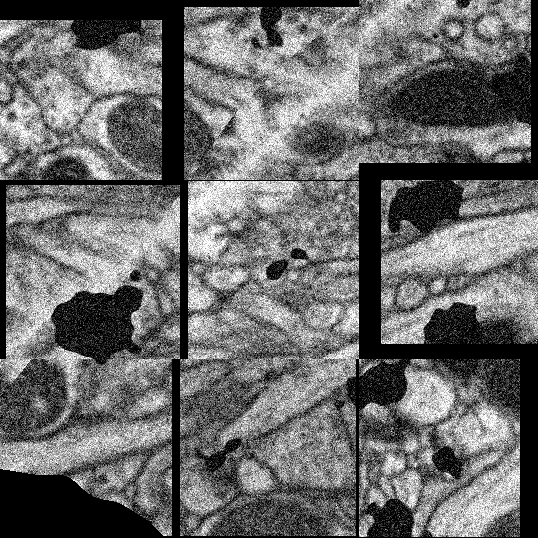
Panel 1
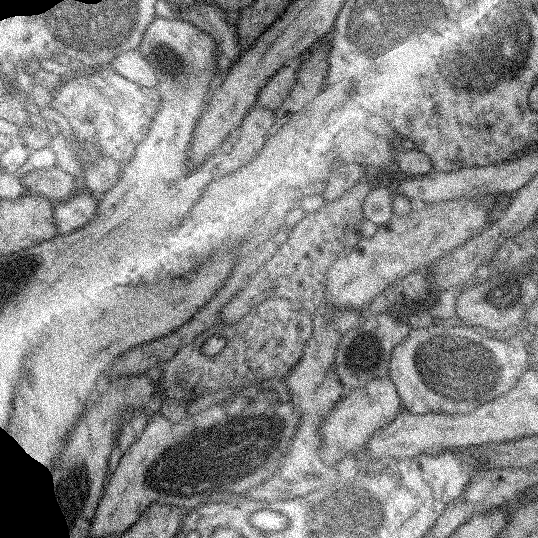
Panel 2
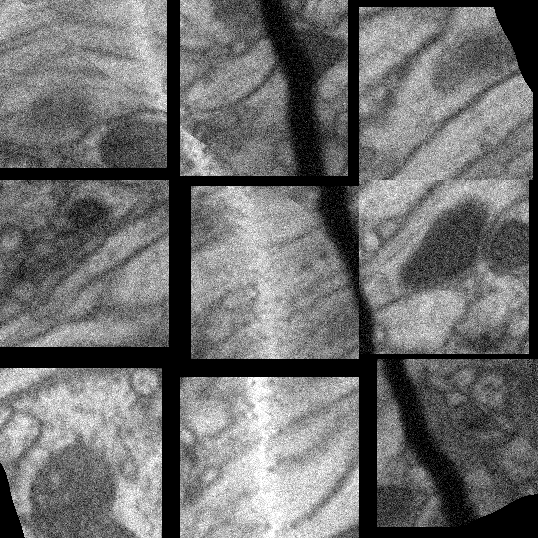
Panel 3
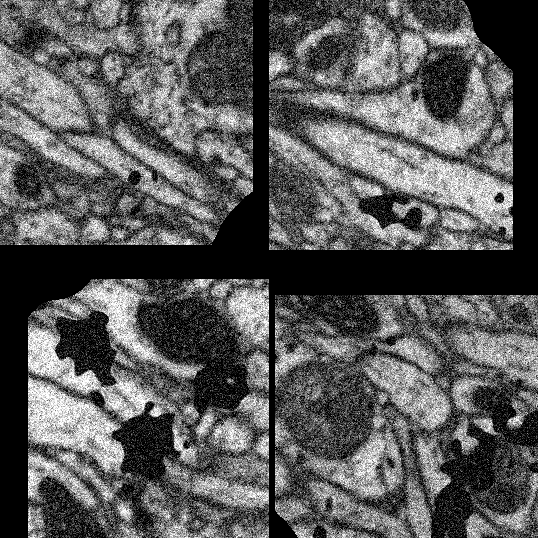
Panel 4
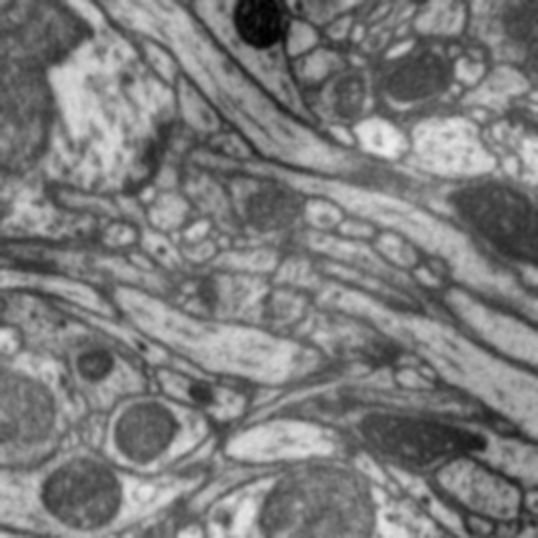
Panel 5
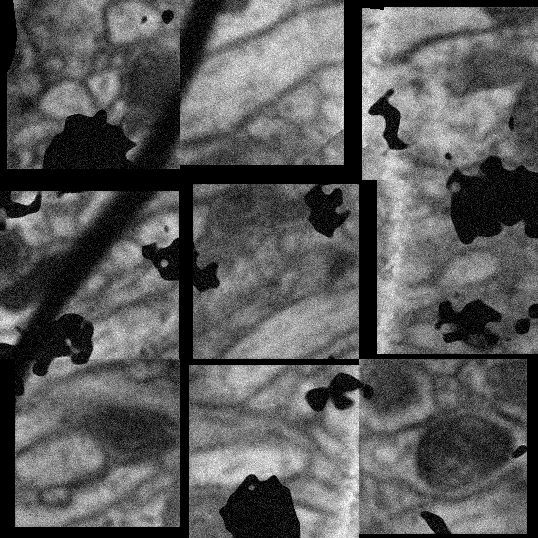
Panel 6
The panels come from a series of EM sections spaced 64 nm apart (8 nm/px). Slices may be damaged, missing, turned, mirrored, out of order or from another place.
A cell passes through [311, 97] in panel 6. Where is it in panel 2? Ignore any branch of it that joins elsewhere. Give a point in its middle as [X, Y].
[256, 127]

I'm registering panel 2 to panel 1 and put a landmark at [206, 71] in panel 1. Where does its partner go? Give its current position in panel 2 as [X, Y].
[448, 442]

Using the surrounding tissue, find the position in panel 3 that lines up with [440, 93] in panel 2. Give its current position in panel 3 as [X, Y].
[116, 447]

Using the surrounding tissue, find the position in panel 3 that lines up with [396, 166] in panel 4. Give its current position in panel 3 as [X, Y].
[303, 483]

